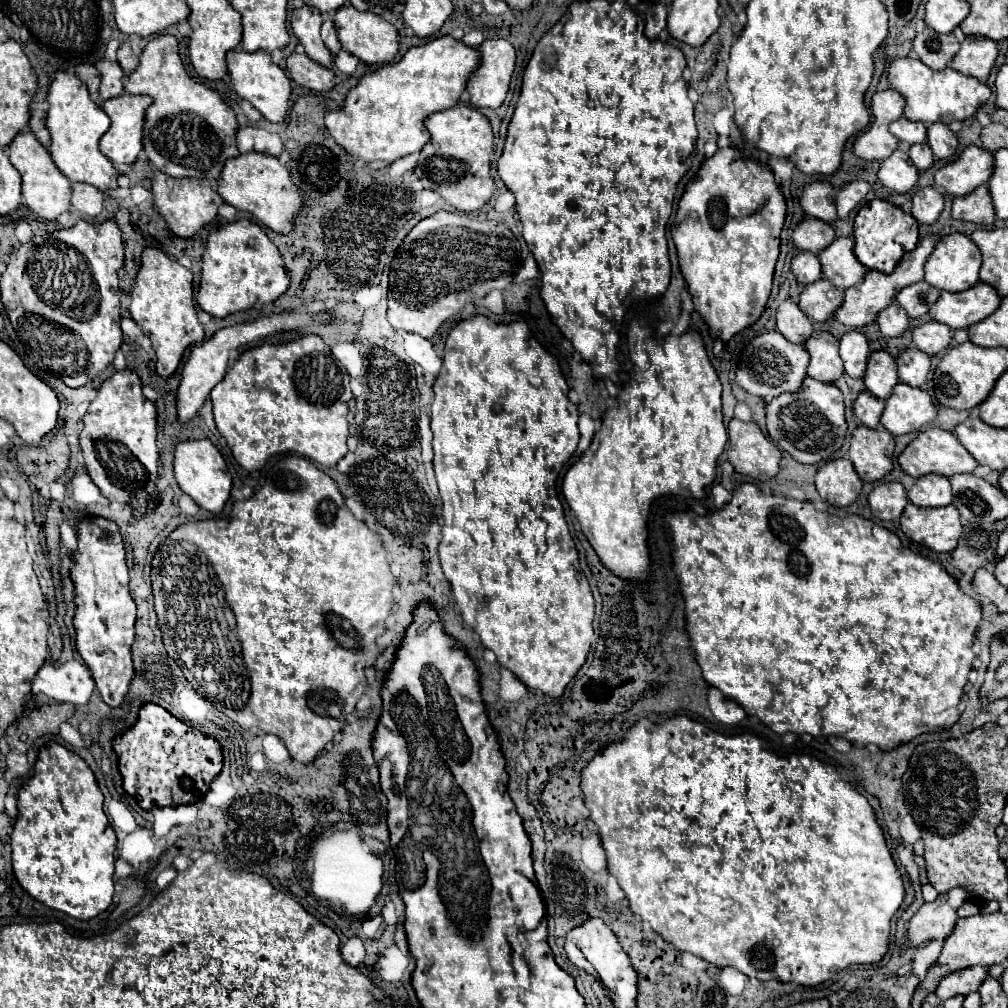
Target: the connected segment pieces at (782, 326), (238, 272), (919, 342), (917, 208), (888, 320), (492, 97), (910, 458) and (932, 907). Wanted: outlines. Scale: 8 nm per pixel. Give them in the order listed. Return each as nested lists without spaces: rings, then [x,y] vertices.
[[[786,300],[784,304],[780,304],[776,312],[776,330],[790,342],[804,344],[812,336],[814,326],[812,320],[798,308],[796,302]]]
[[[238,220],[212,228],[202,256],[202,276],[196,302],[216,318],[232,312],[250,310],[254,304],[274,302],[288,290],[290,278],[284,270],[282,256],[266,232],[252,220]]]
[[[926,322],[912,330],[912,344],[930,356],[944,352],[950,344],[950,338],[952,330],[940,322]]]
[[[920,188],[912,196],[912,216],[920,224],[934,224],[944,208],[944,198],[936,188]]]
[[[892,302],[888,308],[884,308],[878,314],[876,322],[878,322],[878,328],[884,336],[900,336],[908,328],[910,318],[904,312],[904,308],[900,308],[900,304]]]
[[[484,40],[476,50],[480,52],[480,64],[466,82],[470,104],[476,108],[498,108],[506,98],[514,72],[514,46],[508,40]]]
[[[936,426],[926,432],[920,432],[918,438],[914,438],[904,448],[904,452],[898,456],[898,464],[906,474],[910,474],[914,478],[920,478],[924,474],[942,474],[942,476],[950,478],[954,474],[972,472],[978,466],[978,462],[972,458],[972,454],[958,442],[958,438],[952,432],[936,428]]]
[[[952,888],[922,908],[908,922],[908,946],[916,948],[930,940],[944,940],[956,924],[956,910],[968,900],[964,888]]]

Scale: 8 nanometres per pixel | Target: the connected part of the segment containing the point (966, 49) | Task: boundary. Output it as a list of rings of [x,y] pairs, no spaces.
[[[966,36],[966,40],[960,44],[960,50],[954,56],[950,66],[966,76],[974,76],[984,82],[990,76],[990,70],[996,62],[996,56],[998,56],[996,42],[992,42],[988,38]]]

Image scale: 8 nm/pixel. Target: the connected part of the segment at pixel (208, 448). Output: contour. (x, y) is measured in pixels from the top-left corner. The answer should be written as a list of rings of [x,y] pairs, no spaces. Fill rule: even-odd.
[[[186,440],[176,444],[174,452],[174,474],[176,482],[186,492],[200,508],[208,512],[222,512],[228,498],[230,498],[230,488],[232,488],[232,478],[226,470],[226,462],[218,448],[210,440]]]

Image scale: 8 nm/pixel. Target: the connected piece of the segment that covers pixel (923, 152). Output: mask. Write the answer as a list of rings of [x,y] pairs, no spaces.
[[[924,142],[924,144],[914,144],[914,146],[910,146],[910,148],[908,148],[908,156],[910,156],[910,160],[914,162],[914,166],[916,166],[918,170],[928,170],[928,168],[932,166],[932,162],[934,162],[932,150],[928,148],[926,142]]]

